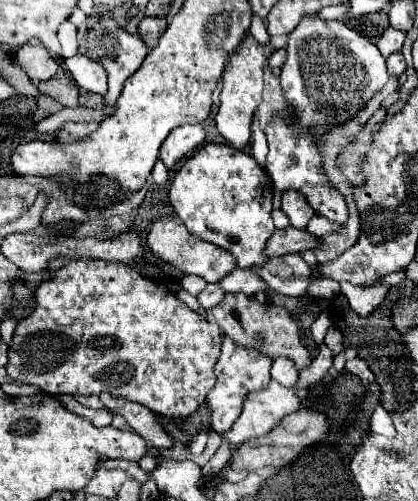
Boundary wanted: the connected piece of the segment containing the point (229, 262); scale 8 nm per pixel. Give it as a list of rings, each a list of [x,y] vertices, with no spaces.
[[[162,216],[156,222],[152,222],[146,234],[146,244],[154,256],[170,264],[174,270],[202,276],[206,282],[218,282],[236,266],[236,260],[232,258],[232,254],[228,254],[228,250],[220,250],[218,246],[192,236],[176,216]]]

